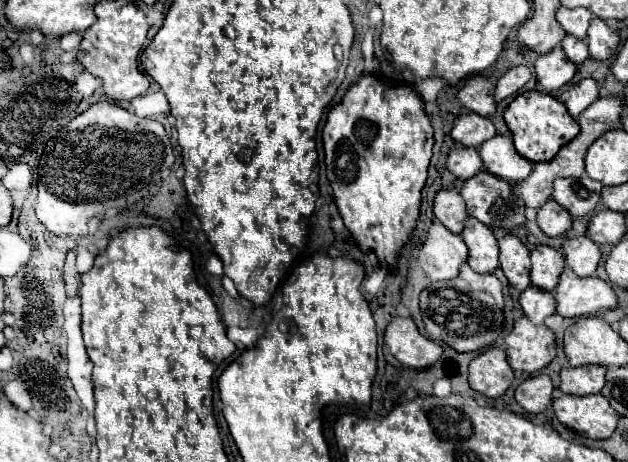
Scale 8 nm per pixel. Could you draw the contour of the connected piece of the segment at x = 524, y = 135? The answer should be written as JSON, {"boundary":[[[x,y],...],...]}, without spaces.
{"boundary":[[[540,91],[520,93],[508,105],[508,109],[504,113],[504,119],[508,123],[508,129],[512,131],[516,151],[522,157],[526,157],[526,159],[530,159],[534,163],[552,161],[556,157],[556,153],[580,133],[580,125],[572,119],[572,115],[564,107],[564,103],[554,99],[548,93],[540,93]]]}

